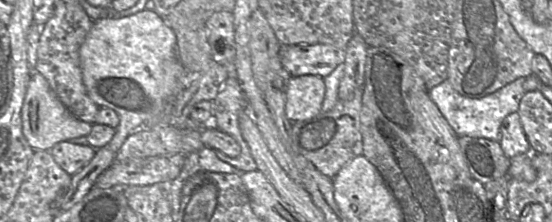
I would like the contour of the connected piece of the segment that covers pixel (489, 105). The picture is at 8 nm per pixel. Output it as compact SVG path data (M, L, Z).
M519 78L482 98L469 98L458 93L449 80L431 88L429 95L458 137L486 138L500 143L500 128L507 116L519 110L525 95L524 79Z

